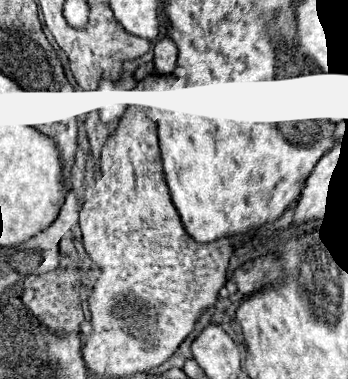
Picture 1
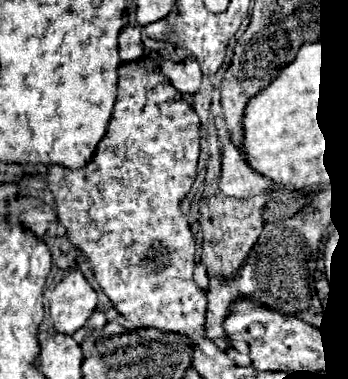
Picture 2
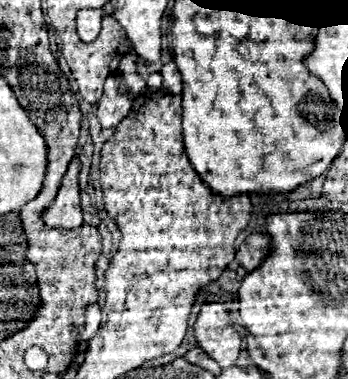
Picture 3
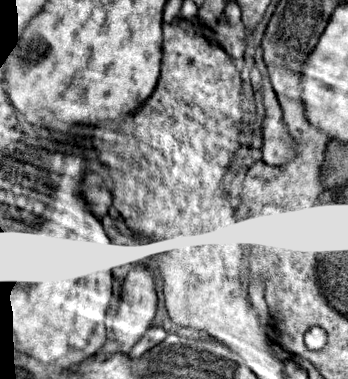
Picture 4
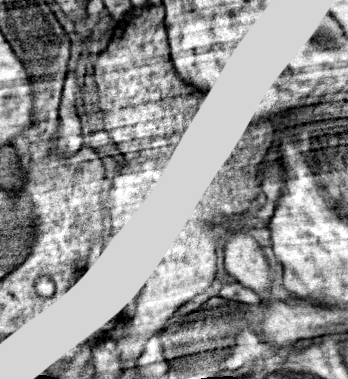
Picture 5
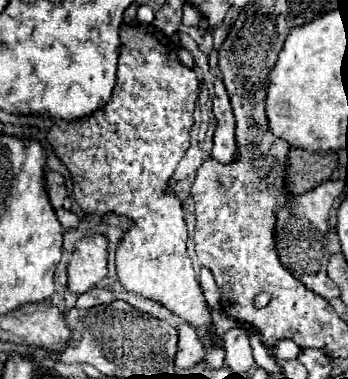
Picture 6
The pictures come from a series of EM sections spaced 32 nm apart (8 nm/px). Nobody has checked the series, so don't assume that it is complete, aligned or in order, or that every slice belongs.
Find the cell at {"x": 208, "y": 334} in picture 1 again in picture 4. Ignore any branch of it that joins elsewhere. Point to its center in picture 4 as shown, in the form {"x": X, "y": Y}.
{"x": 139, "y": 303}

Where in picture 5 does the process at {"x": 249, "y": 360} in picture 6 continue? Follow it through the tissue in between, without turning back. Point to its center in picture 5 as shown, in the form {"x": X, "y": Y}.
{"x": 106, "y": 362}

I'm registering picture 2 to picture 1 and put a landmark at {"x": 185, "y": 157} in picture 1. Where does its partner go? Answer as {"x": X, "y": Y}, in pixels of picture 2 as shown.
{"x": 90, "y": 94}

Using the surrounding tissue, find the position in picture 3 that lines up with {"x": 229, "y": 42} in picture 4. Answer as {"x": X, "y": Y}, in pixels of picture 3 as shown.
{"x": 115, "y": 113}

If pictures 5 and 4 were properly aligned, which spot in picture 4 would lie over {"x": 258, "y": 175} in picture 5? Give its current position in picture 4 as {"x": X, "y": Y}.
{"x": 113, "y": 182}

